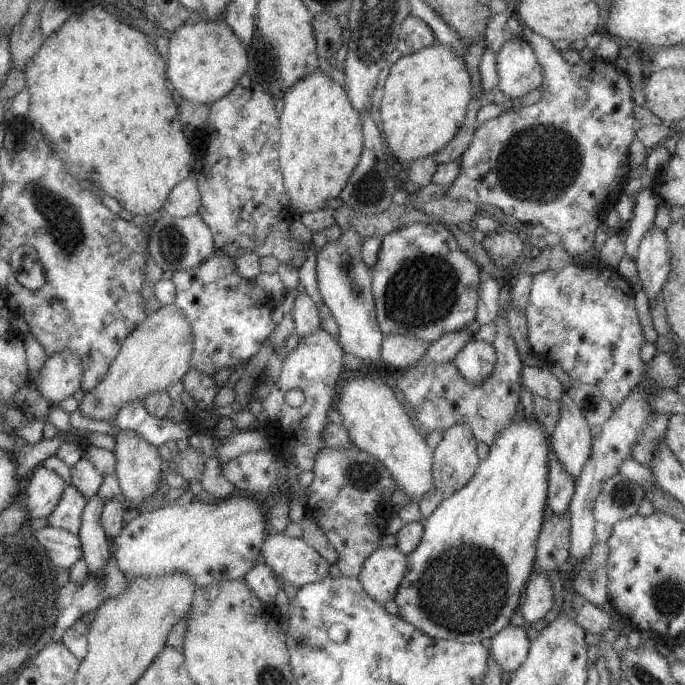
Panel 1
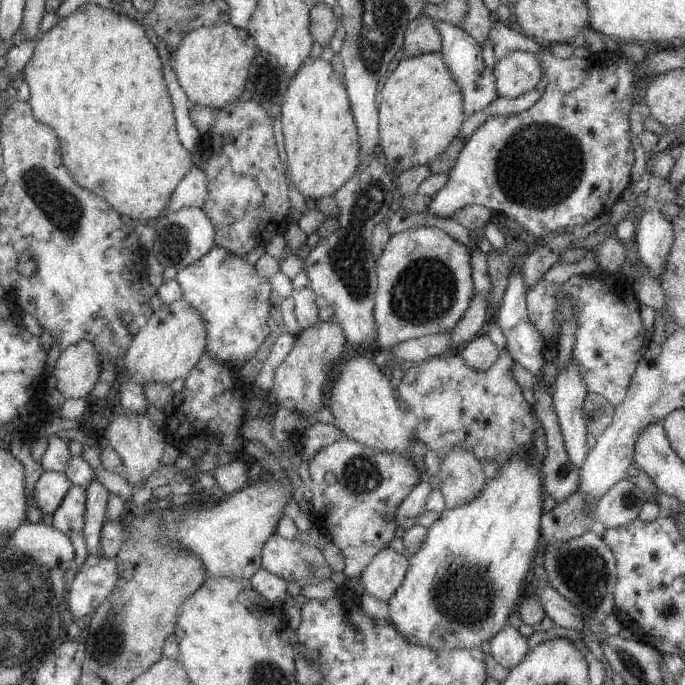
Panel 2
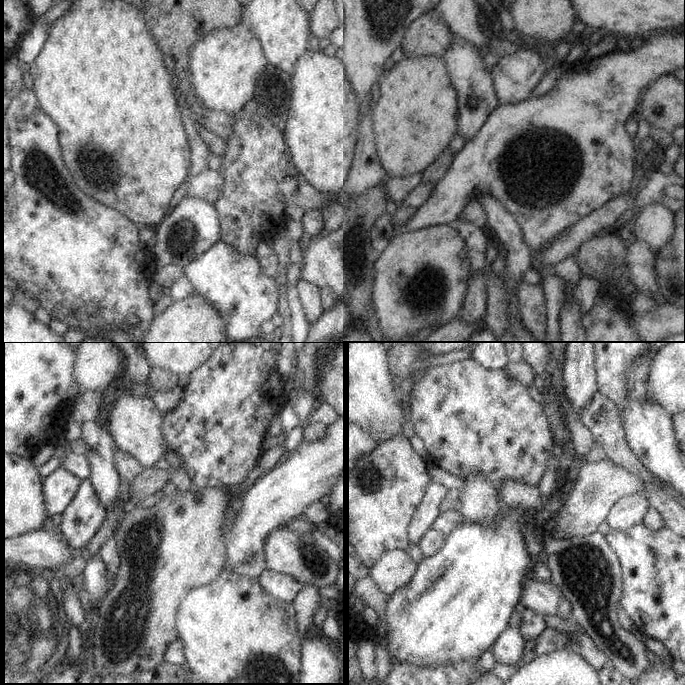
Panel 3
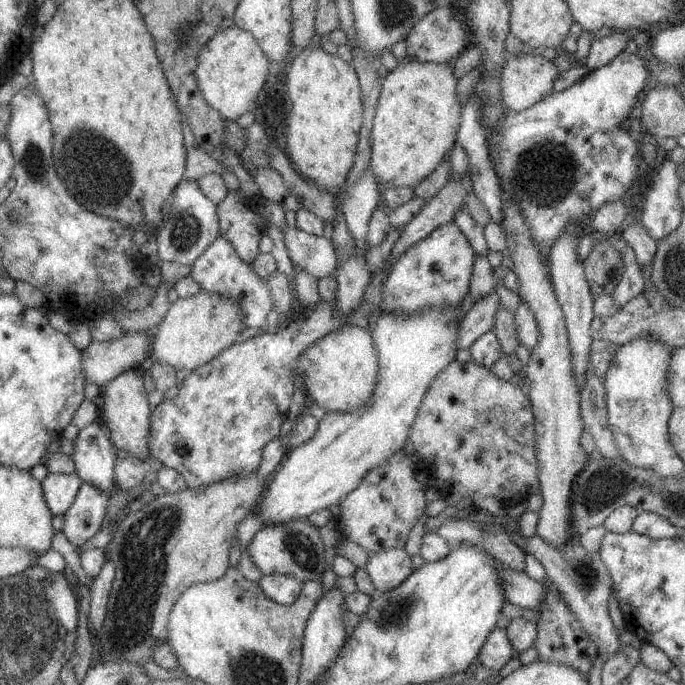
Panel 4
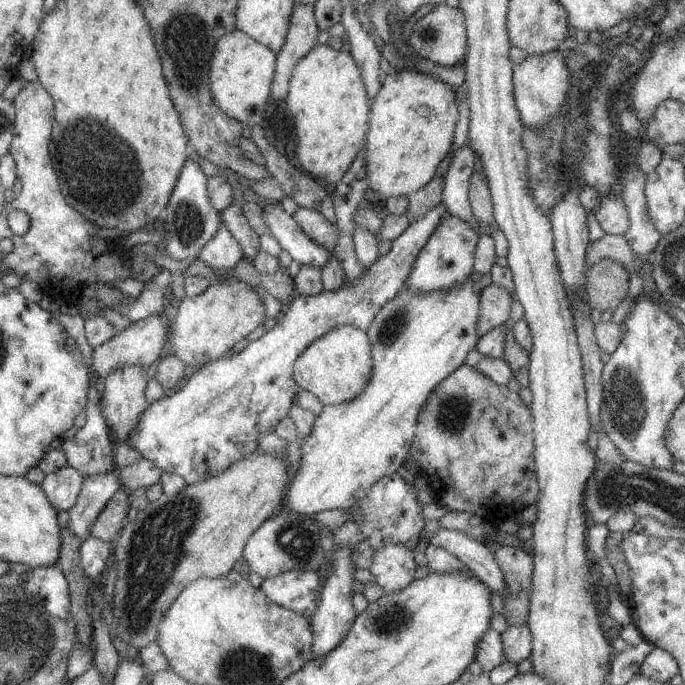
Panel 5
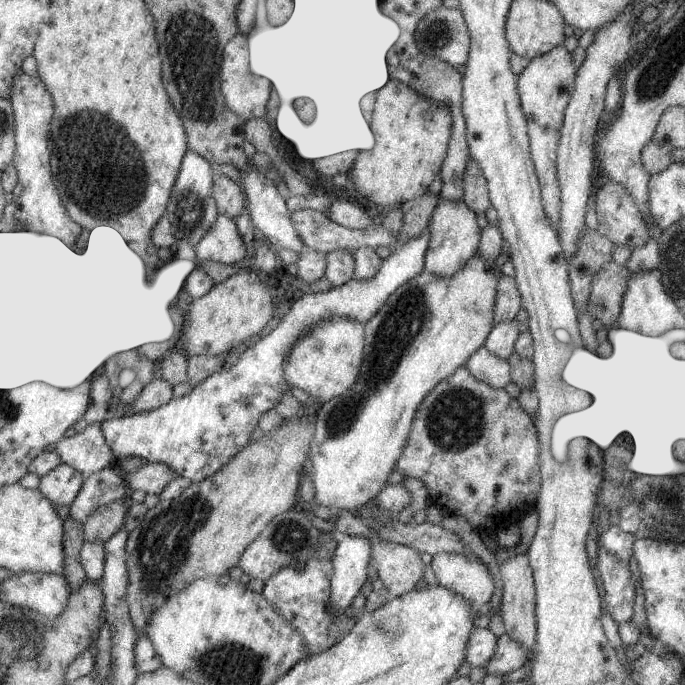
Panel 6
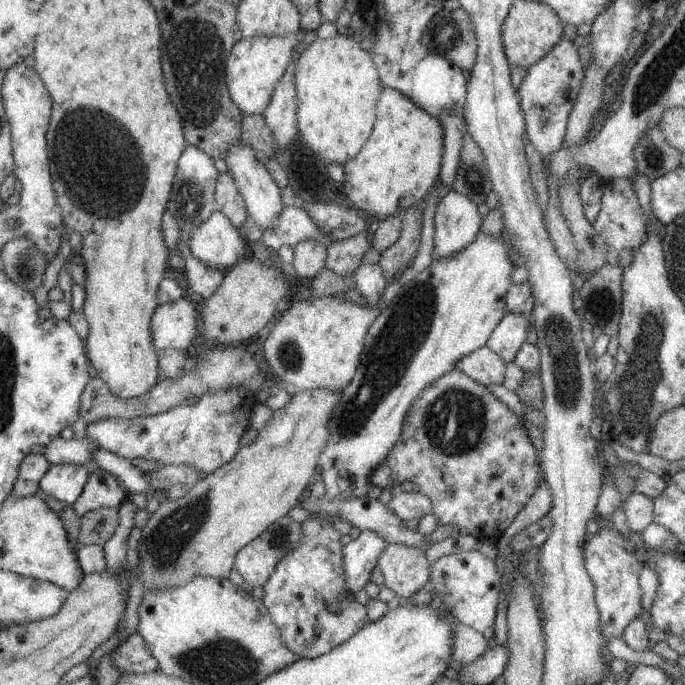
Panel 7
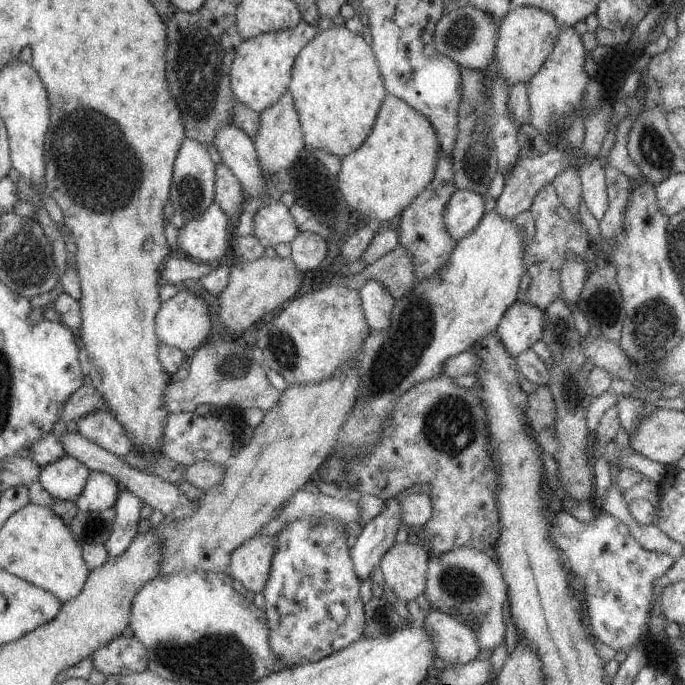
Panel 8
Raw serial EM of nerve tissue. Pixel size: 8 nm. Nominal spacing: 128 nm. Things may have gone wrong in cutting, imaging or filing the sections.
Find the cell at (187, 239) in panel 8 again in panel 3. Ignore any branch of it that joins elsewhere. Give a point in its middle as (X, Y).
(235, 285)

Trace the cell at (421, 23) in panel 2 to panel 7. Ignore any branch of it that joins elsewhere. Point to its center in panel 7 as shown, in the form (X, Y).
(450, 34)

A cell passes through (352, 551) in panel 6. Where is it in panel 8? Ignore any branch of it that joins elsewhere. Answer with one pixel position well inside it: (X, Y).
(377, 536)

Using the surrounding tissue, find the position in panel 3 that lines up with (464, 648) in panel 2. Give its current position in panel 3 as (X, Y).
(470, 648)

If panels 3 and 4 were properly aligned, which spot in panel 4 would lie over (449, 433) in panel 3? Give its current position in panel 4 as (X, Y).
(443, 433)

